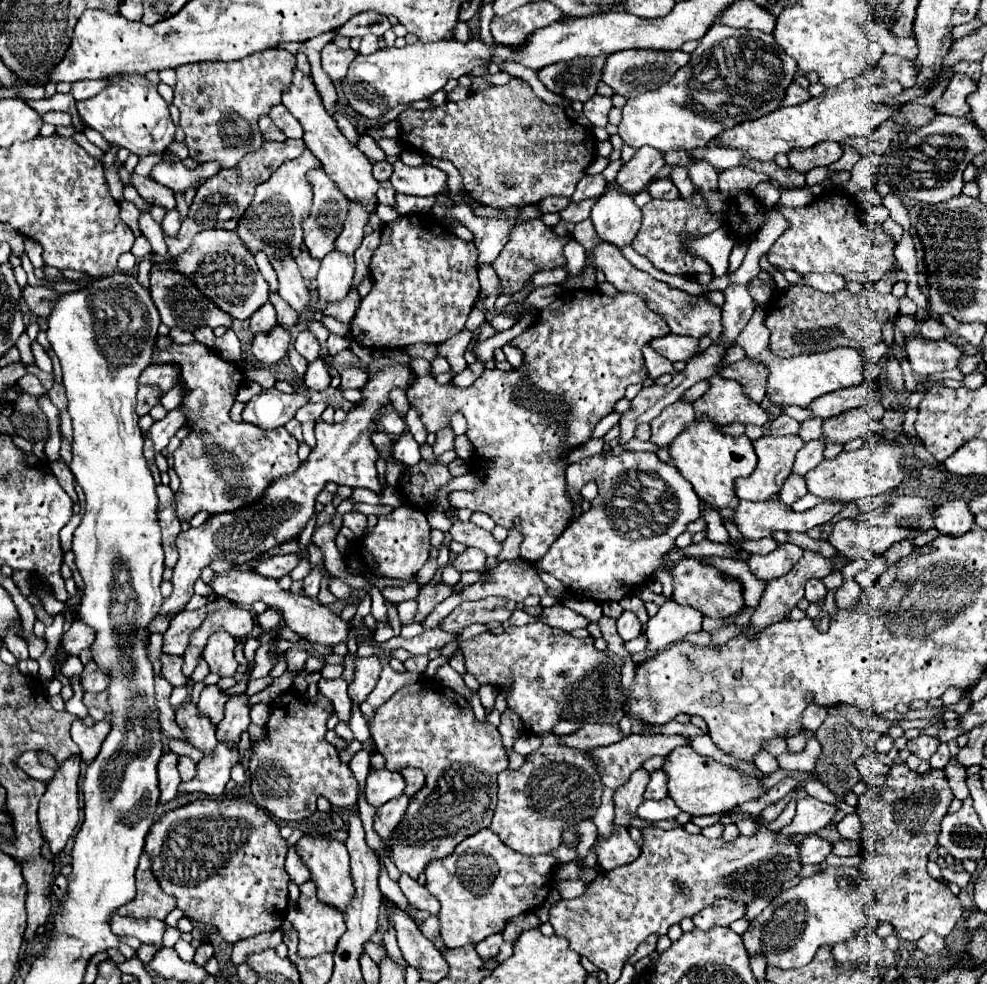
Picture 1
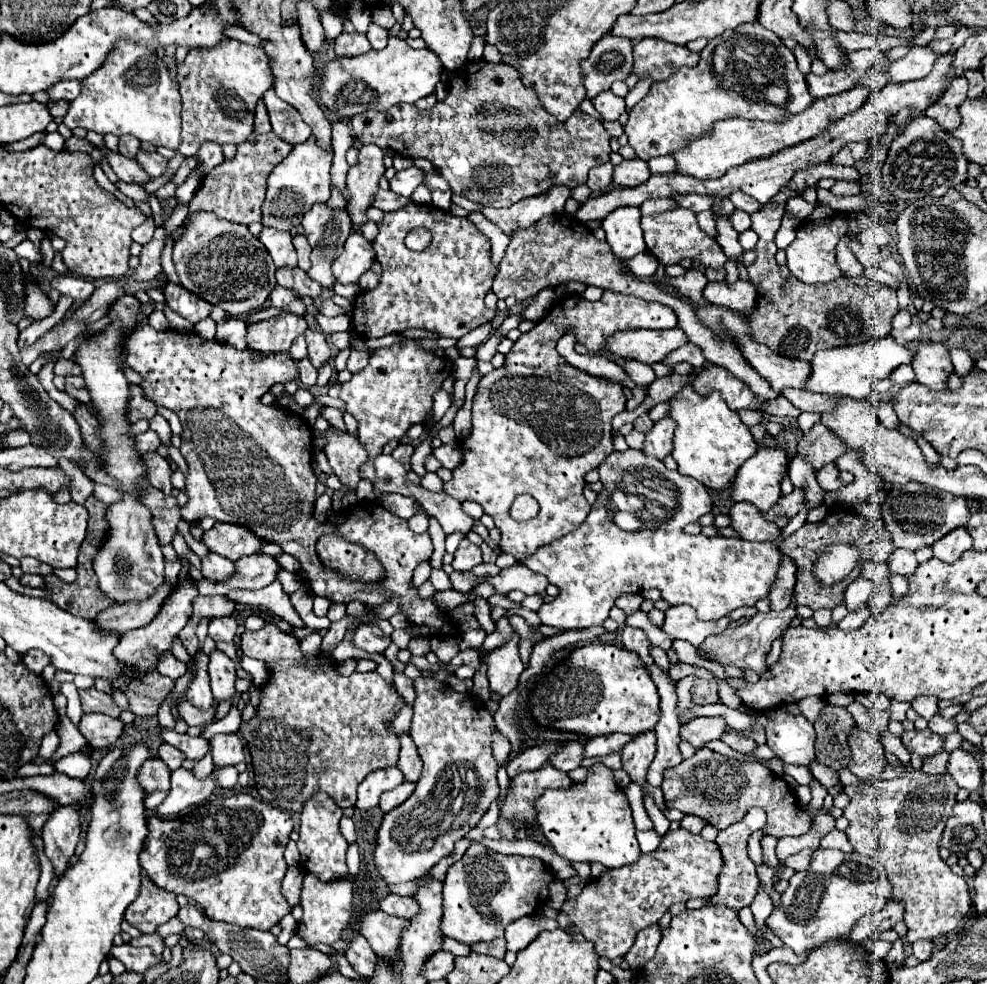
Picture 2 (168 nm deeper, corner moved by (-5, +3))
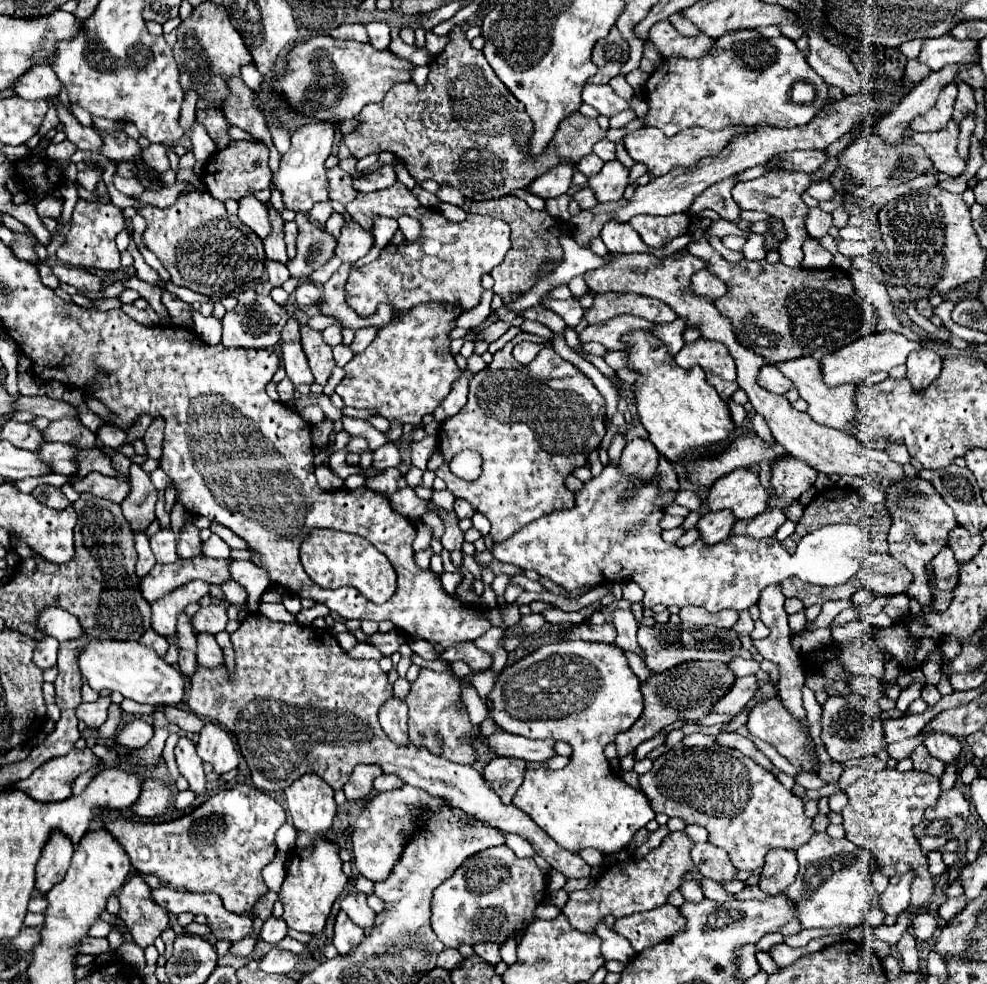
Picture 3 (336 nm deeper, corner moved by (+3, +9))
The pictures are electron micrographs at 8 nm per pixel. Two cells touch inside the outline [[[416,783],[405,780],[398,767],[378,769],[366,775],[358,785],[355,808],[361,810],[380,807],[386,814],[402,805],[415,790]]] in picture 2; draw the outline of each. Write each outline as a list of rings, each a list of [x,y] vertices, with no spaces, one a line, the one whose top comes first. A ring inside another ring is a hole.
[[[396,766],[367,774],[364,781],[358,785],[357,802],[354,807],[361,810],[378,807],[382,793],[398,787],[405,781],[403,772]]]
[[[405,781],[398,787],[382,793],[378,804],[381,811],[386,814],[389,813],[389,811],[393,811],[397,806],[402,805],[404,801],[409,799],[410,795],[415,790],[415,787],[416,783]]]

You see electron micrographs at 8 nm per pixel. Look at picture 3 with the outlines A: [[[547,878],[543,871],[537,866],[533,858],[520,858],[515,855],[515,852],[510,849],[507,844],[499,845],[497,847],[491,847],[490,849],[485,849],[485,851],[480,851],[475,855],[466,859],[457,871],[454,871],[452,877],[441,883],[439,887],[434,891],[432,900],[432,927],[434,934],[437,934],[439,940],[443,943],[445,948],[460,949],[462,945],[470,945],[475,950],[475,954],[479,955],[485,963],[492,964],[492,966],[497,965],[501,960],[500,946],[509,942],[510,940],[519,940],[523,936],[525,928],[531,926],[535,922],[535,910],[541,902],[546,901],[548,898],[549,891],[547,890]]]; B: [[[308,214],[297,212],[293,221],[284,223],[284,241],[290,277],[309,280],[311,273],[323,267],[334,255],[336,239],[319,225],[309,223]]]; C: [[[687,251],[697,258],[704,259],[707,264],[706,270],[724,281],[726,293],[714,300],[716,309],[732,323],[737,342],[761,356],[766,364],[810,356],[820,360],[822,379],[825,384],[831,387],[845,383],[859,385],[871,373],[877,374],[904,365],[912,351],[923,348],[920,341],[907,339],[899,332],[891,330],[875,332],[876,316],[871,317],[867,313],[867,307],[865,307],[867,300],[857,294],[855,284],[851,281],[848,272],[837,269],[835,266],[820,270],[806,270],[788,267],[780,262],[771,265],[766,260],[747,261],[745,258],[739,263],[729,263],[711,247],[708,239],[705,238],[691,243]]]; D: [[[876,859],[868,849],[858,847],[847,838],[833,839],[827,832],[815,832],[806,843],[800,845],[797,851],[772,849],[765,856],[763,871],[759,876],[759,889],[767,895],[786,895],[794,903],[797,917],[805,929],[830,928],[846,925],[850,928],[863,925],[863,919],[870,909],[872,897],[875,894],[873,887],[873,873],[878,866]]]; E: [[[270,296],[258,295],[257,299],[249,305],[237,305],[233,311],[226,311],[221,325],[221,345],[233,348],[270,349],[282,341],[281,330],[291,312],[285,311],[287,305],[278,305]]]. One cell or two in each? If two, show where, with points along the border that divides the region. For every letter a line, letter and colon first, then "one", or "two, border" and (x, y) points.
A: two, border (500, 945), (488, 941), (479, 942), (472, 946)
B: two, border (294, 219), (297, 227), (295, 254), (293, 258), (288, 259)
C: two, border (874, 332), (859, 336), (826, 354), (820, 360)
D: two, border (794, 851), (798, 871), (793, 881), (783, 892)
E: one

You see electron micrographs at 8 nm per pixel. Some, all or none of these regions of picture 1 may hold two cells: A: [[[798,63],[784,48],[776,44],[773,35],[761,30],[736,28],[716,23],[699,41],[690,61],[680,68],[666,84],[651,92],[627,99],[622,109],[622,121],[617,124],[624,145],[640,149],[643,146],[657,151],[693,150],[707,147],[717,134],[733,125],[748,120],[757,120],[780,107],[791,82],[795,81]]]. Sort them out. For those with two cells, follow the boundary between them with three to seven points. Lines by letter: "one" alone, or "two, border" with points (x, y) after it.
A: one

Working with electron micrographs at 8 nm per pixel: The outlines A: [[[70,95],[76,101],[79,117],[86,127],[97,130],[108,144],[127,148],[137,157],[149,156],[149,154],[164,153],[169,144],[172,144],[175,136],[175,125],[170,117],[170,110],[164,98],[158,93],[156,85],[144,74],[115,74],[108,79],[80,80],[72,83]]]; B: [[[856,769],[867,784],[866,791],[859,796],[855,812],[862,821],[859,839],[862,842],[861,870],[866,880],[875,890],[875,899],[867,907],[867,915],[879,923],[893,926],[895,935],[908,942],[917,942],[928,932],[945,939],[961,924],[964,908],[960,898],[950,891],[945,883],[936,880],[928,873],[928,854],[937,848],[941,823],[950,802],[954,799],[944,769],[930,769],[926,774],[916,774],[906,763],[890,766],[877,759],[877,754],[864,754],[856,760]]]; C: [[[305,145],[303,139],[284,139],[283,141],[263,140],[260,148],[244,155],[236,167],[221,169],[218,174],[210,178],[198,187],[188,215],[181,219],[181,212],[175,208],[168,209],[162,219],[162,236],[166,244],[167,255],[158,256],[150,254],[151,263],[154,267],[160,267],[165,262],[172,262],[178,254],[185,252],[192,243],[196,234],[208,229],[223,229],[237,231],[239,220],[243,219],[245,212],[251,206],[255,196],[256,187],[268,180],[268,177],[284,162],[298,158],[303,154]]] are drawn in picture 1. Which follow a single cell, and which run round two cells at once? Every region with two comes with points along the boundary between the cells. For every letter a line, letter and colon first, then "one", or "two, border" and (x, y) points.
A: two, border (107, 79), (104, 86), (94, 95), (76, 101)
B: two, border (890, 768), (882, 783), (867, 787)
C: two, border (181, 219), (179, 230), (175, 234), (163, 236)

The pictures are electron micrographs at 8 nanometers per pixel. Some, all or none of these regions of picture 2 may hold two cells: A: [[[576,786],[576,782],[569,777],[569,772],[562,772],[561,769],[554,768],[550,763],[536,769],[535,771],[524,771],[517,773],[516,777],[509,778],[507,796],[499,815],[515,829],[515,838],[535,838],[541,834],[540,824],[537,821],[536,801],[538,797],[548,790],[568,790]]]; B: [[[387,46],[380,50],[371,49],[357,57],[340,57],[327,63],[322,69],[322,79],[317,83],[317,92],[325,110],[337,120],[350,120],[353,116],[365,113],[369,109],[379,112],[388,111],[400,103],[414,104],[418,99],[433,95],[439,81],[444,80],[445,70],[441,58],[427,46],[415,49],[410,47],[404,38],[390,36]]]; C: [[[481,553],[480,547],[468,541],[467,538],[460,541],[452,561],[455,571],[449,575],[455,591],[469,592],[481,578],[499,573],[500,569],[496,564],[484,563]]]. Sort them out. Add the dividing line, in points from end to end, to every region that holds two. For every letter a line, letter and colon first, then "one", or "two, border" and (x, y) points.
A: one
B: one
C: two, border (483, 563), (480, 562), (464, 571), (455, 571)

